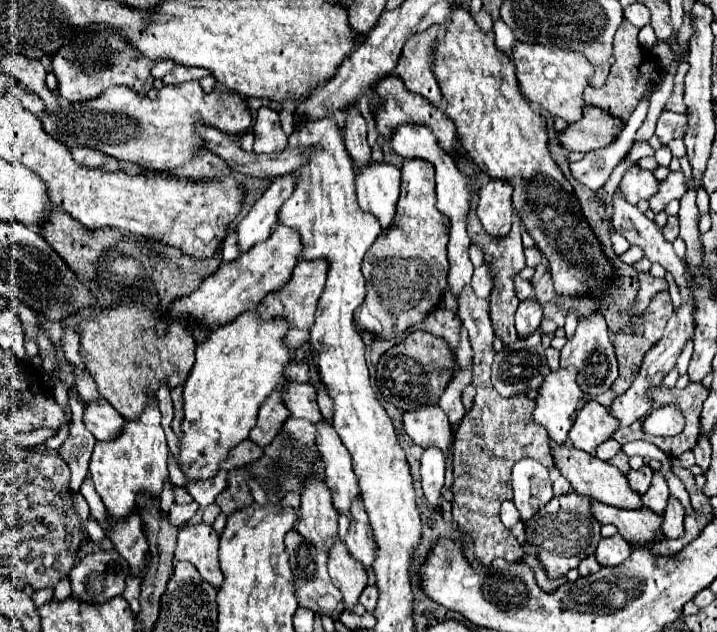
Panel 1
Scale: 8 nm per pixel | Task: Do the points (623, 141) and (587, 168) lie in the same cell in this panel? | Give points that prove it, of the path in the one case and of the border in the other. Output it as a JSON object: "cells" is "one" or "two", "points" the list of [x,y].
{"cells":"one","points":[[604,153]]}

